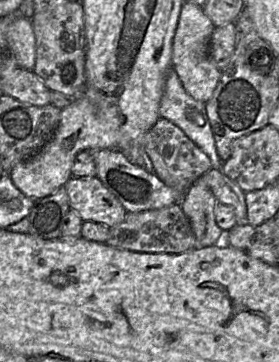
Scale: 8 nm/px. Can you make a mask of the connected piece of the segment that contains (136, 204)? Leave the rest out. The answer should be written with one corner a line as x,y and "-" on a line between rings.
119,149
93,151
96,163
96,176
102,184
119,200
127,213
156,210
180,202
181,195
165,185
148,167
134,164

